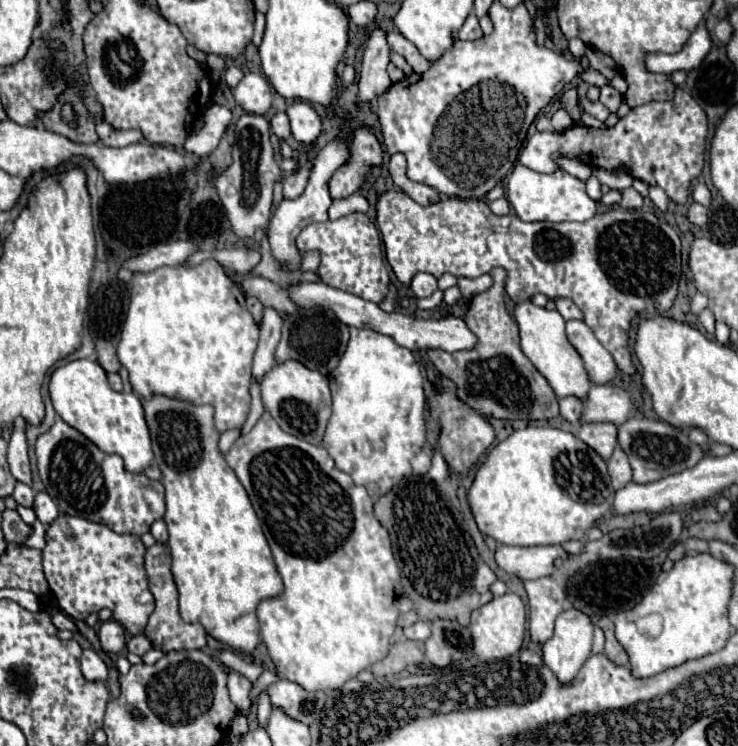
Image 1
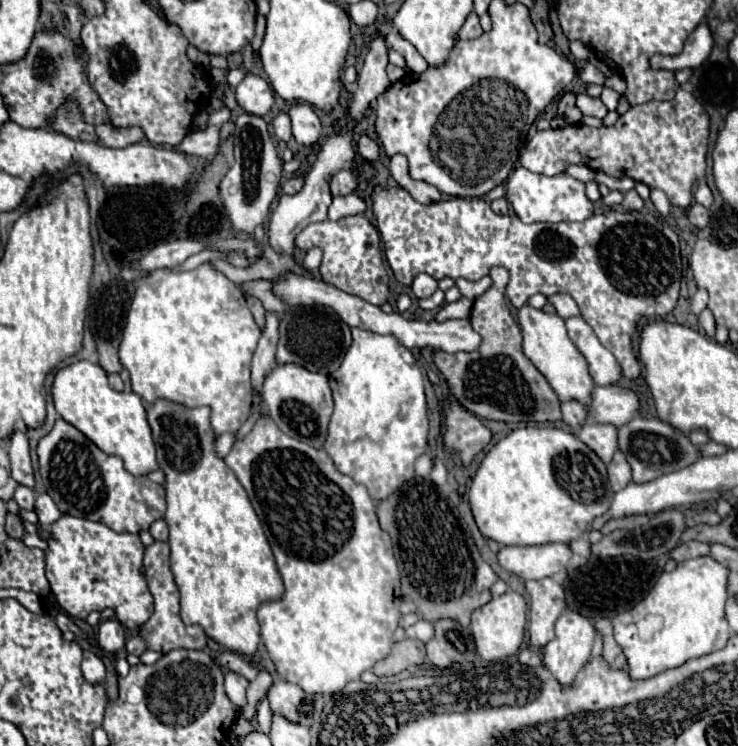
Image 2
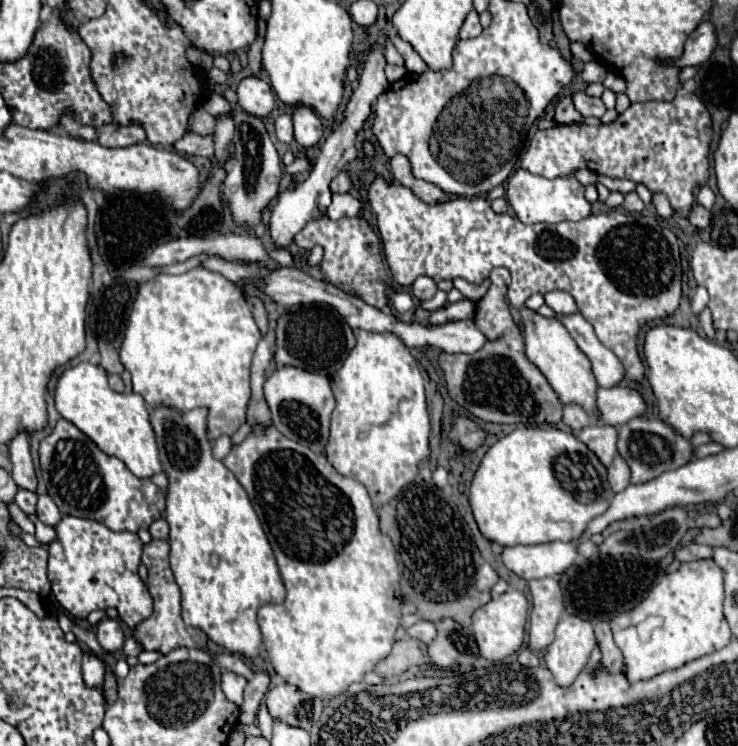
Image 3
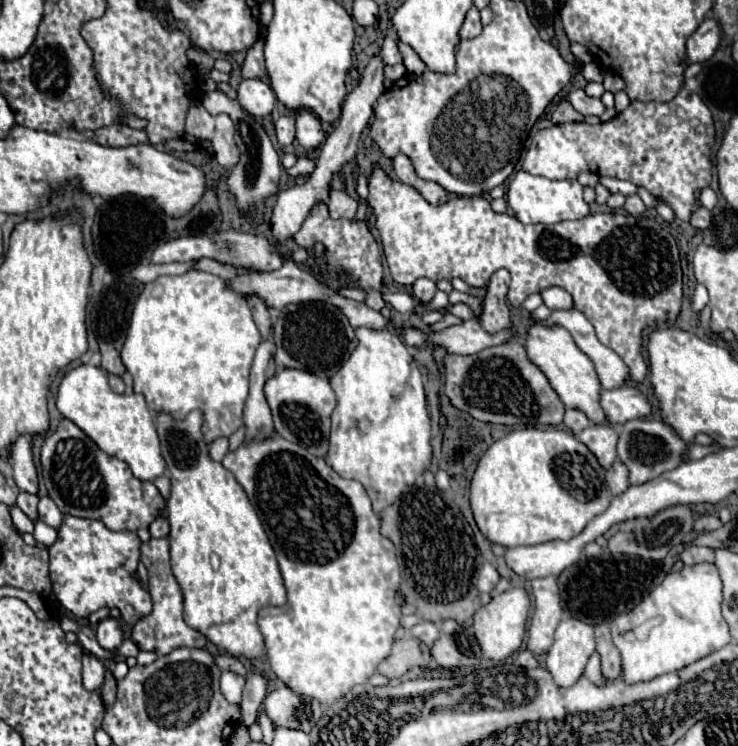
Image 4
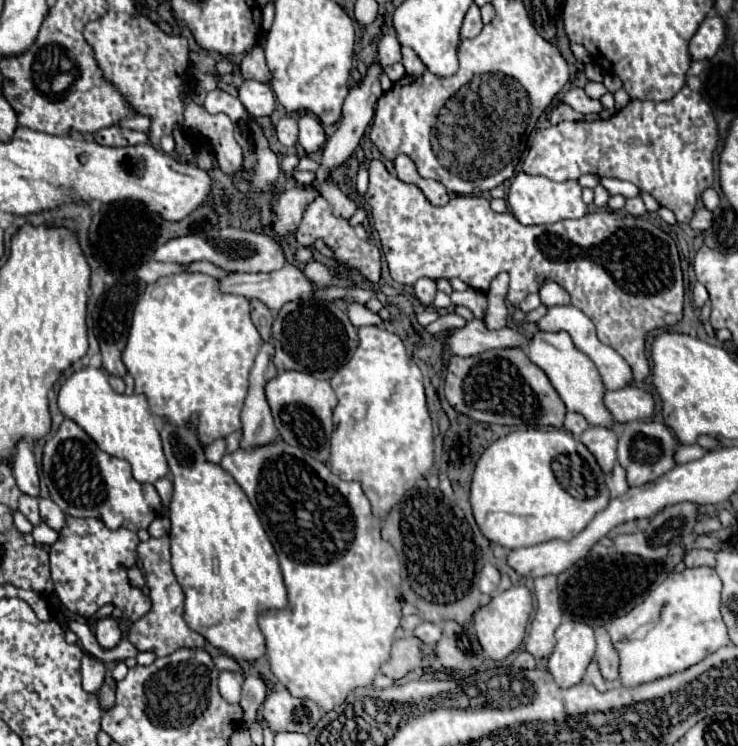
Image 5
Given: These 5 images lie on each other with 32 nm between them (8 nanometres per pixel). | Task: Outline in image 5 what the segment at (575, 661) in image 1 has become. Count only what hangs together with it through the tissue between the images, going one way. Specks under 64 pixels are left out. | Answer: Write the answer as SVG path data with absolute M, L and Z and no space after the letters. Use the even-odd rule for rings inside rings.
M568 620L556 630L556 646L548 658L548 670L560 688L578 684L588 662L594 658L596 640L594 630L588 624Z

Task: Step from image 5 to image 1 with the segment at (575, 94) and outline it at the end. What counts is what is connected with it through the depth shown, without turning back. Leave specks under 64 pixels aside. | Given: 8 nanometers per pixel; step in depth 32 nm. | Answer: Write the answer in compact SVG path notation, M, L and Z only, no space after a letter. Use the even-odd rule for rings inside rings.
M580 98L578 102L586 108L586 112L588 112L590 116L594 116L594 118L598 118L598 120L602 120L602 122L606 122L606 120L608 120L610 112L608 112L608 108L606 108L604 104L600 104L600 102L592 104L592 102L586 102L586 98Z

